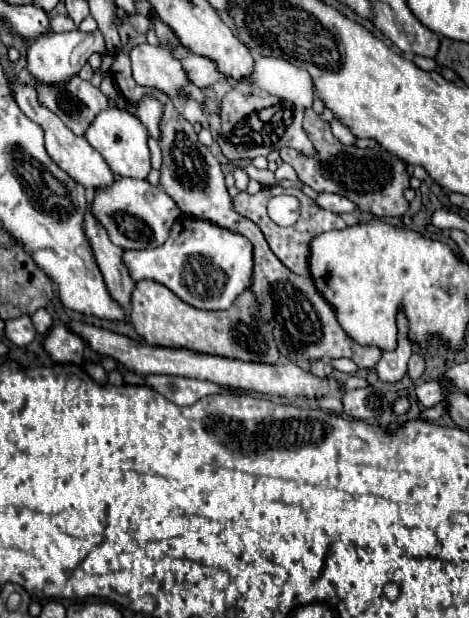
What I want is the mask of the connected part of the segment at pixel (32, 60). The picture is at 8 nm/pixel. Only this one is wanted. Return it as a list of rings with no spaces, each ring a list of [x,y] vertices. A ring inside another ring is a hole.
[[[79,30],[63,32],[63,34],[47,32],[29,46],[27,68],[33,74],[33,78],[41,84],[63,84],[63,82],[71,80],[71,76],[75,76],[83,68],[83,64],[87,62],[87,58],[93,52],[101,52],[101,54],[107,52],[101,30],[95,30],[95,32],[89,32],[89,34],[79,32]]]

